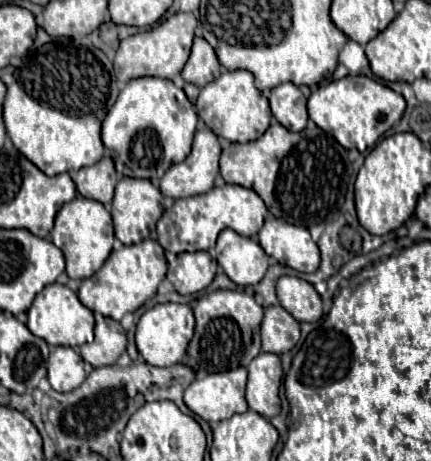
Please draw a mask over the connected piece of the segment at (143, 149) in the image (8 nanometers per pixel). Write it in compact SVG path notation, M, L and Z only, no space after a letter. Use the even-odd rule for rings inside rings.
M140 77L128 81L116 103L108 109L101 127L101 139L120 175L150 179L154 187L158 187L162 175L188 157L196 123L195 107L180 87L168 79Z

